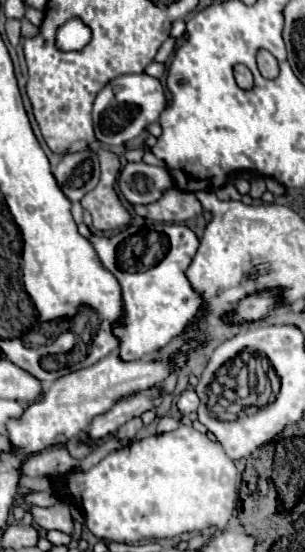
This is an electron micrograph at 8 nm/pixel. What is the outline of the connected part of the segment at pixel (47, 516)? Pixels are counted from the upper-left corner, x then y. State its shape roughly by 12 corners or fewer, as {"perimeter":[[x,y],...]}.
{"perimeter":[[64,501],[46,507],[32,507],[42,529],[56,529],[72,535],[68,505]]}

